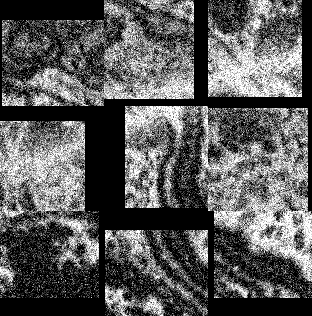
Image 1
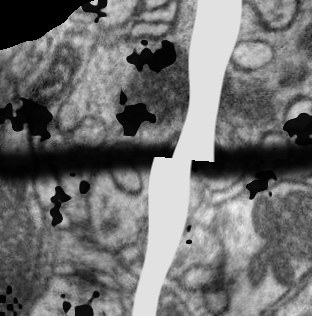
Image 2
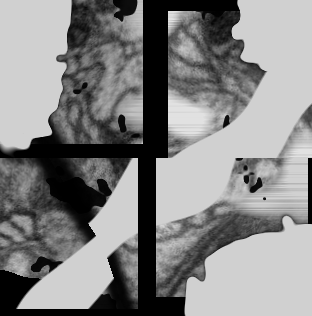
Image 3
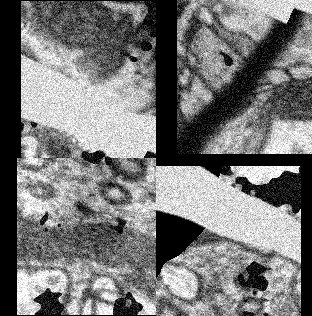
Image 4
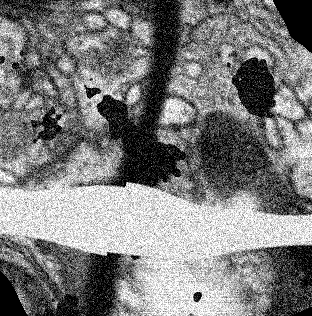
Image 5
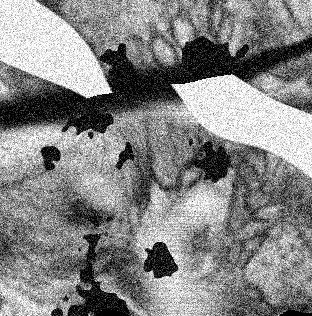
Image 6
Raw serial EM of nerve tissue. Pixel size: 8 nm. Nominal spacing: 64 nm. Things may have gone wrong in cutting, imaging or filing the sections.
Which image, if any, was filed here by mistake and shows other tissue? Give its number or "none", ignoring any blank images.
1

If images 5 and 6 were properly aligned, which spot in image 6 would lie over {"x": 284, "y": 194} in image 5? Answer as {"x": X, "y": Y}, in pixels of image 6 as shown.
{"x": 20, "y": 89}

